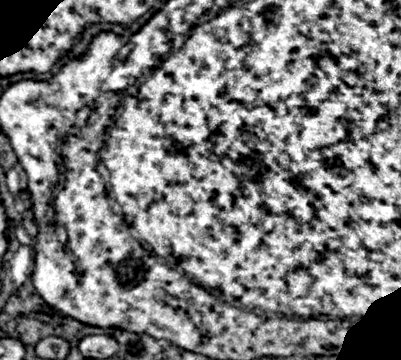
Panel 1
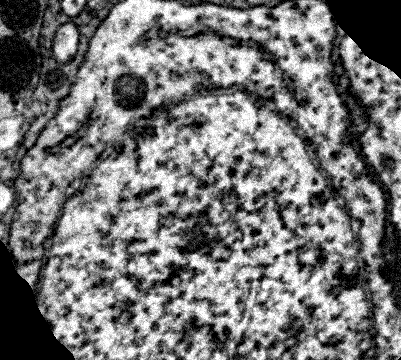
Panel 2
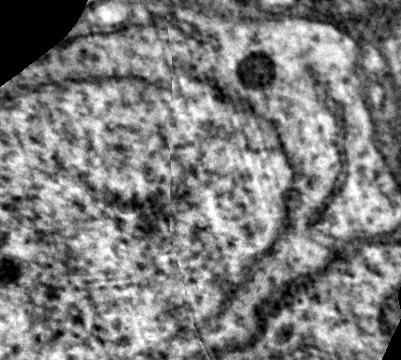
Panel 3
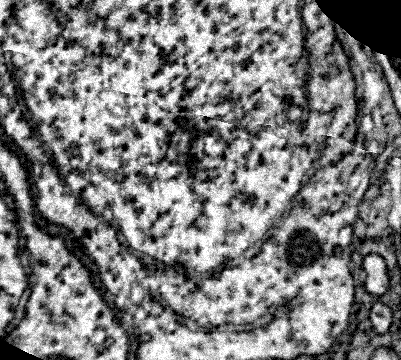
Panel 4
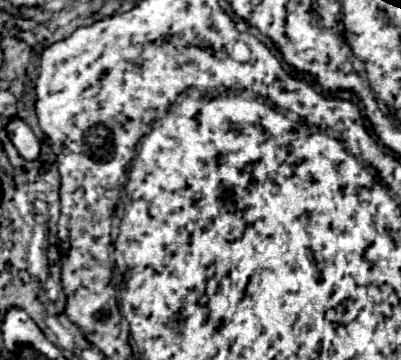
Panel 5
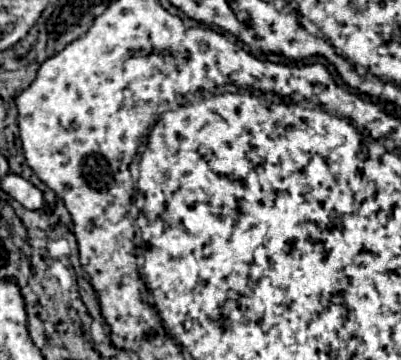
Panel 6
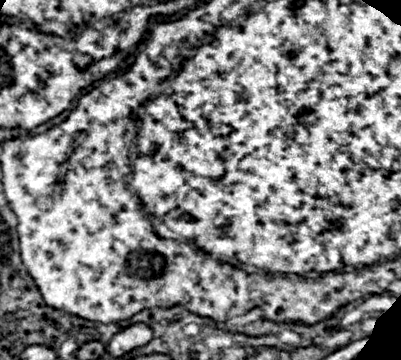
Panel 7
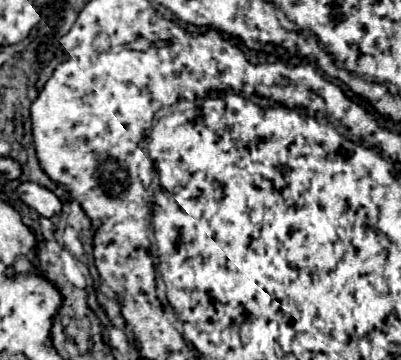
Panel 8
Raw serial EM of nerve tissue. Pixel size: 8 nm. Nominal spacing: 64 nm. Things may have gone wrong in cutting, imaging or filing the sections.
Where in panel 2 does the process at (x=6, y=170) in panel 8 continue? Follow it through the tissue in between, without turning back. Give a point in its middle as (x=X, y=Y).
(x=73, y=2)

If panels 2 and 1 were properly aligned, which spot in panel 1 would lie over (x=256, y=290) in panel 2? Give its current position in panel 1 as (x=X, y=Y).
(x=295, y=101)

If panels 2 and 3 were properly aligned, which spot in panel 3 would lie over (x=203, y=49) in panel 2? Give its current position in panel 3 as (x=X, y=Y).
(x=321, y=122)

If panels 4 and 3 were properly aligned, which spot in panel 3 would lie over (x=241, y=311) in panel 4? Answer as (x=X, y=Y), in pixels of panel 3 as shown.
(x=323, y=130)

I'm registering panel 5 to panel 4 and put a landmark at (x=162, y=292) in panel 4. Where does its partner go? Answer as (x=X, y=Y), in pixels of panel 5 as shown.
(x=217, y=62)

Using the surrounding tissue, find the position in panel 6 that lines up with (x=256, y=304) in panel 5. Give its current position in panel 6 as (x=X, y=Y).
(x=290, y=282)

